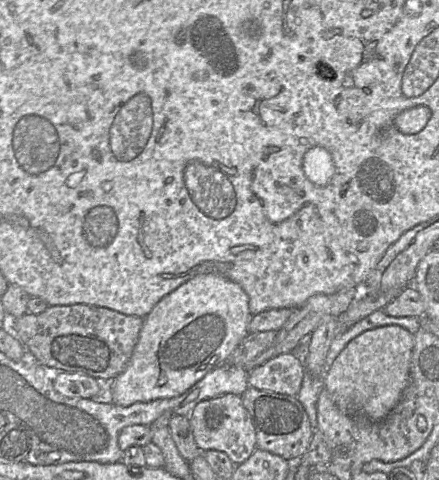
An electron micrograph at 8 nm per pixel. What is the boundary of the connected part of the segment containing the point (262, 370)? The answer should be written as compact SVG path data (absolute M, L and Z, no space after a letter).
M296 352L280 354L249 372L248 387L297 398L304 373Z

